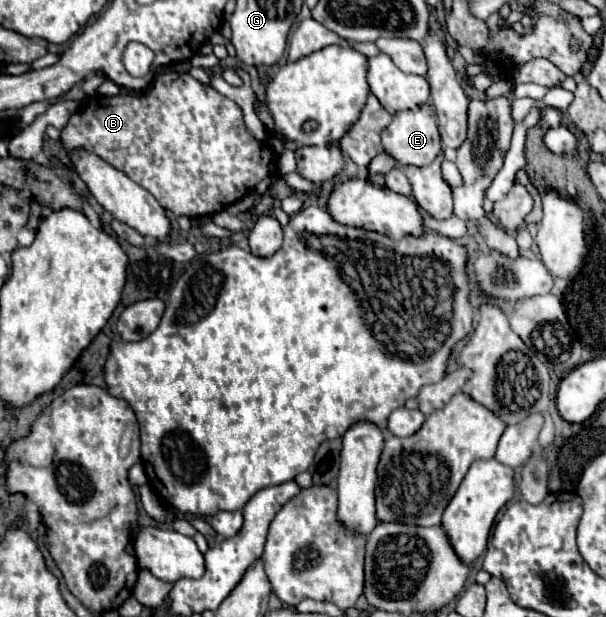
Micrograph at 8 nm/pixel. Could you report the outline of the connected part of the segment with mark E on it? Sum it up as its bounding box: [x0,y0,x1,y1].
[382,105,440,167]

